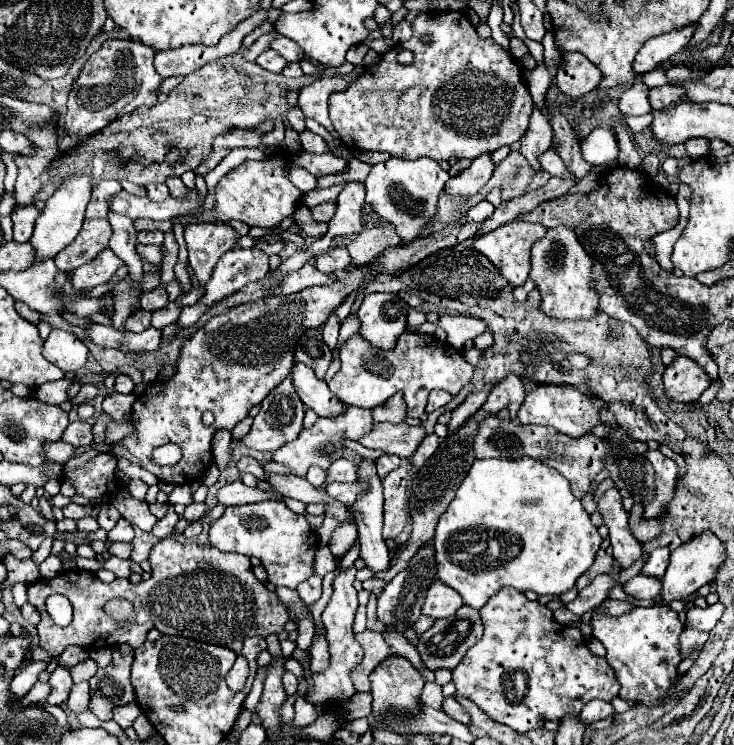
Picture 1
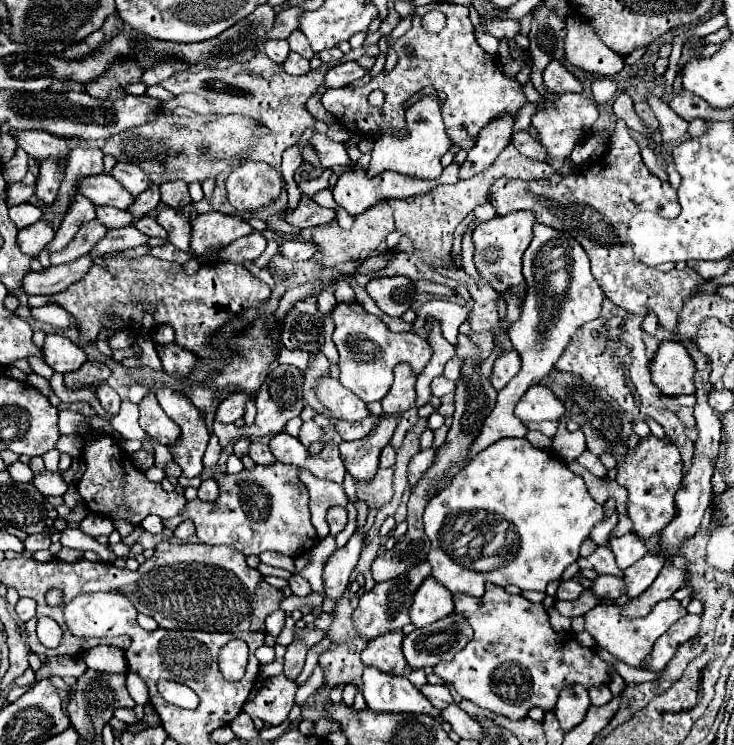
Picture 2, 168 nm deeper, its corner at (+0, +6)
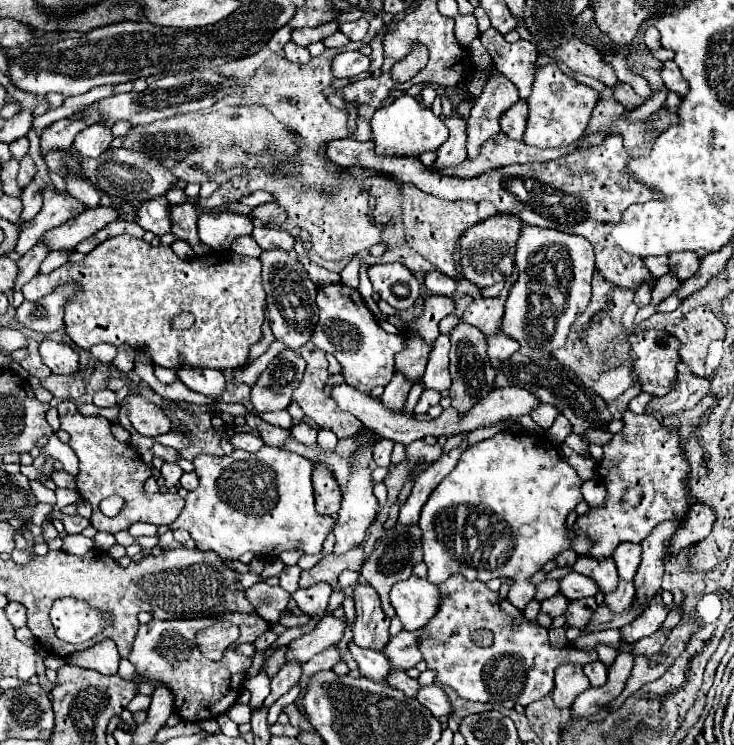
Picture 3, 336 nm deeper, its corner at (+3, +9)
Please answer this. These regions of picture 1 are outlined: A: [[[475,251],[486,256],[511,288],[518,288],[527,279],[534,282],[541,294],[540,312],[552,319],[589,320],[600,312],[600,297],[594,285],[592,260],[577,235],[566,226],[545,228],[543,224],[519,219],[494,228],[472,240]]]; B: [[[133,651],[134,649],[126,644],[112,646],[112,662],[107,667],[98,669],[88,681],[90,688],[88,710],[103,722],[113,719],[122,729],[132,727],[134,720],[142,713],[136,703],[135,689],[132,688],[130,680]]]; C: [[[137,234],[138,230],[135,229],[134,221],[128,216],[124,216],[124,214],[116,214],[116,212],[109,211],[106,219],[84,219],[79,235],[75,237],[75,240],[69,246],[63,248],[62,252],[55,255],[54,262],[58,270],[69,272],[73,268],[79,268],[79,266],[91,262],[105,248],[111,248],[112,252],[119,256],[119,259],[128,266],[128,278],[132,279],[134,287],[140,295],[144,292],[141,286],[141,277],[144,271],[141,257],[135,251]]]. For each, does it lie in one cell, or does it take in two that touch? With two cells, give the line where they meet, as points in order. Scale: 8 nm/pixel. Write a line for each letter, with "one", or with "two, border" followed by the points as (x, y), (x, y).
A: two, border (548, 229), (531, 246), (528, 278)
B: two, border (135, 701), (125, 705), (118, 705), (112, 712), (112, 718)
C: two, border (107, 219), (111, 228), (108, 247)

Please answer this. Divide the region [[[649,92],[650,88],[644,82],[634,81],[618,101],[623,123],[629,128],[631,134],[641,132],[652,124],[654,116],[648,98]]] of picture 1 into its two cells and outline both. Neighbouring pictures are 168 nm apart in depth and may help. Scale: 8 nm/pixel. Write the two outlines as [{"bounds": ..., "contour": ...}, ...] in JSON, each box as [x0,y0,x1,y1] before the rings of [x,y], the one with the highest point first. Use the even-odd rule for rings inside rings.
[{"bounds":[618,81,652,119],"contour":[[[634,81],[631,86],[624,91],[618,101],[618,108],[623,119],[626,116],[642,116],[649,112],[652,113],[650,99],[648,98],[650,88],[642,81]]]},{"bounds":[623,112,653,134],"contour":[[[651,112],[642,115],[642,116],[626,116],[624,118],[623,123],[626,125],[626,127],[629,128],[631,134],[635,132],[641,132],[641,130],[644,130],[645,128],[650,127],[653,121],[653,114]]]}]

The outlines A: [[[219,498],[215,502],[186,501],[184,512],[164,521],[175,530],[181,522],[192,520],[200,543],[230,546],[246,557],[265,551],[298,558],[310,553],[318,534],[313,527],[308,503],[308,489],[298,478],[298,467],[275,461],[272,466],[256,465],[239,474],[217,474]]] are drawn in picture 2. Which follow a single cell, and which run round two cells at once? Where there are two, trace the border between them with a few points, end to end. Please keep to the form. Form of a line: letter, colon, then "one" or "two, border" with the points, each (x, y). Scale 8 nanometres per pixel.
A: one

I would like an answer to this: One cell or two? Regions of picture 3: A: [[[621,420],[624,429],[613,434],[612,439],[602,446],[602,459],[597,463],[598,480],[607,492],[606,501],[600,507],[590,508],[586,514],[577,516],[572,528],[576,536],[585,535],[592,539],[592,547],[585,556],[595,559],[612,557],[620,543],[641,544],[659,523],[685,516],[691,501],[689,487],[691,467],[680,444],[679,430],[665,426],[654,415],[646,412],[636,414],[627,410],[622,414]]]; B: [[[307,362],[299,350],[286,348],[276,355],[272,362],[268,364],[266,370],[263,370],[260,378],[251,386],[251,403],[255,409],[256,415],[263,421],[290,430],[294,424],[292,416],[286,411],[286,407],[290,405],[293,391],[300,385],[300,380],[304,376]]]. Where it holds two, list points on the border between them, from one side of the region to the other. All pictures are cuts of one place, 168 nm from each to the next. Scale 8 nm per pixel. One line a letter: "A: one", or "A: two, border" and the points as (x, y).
A: one
B: two, border (285, 409), (270, 410), (256, 413)

